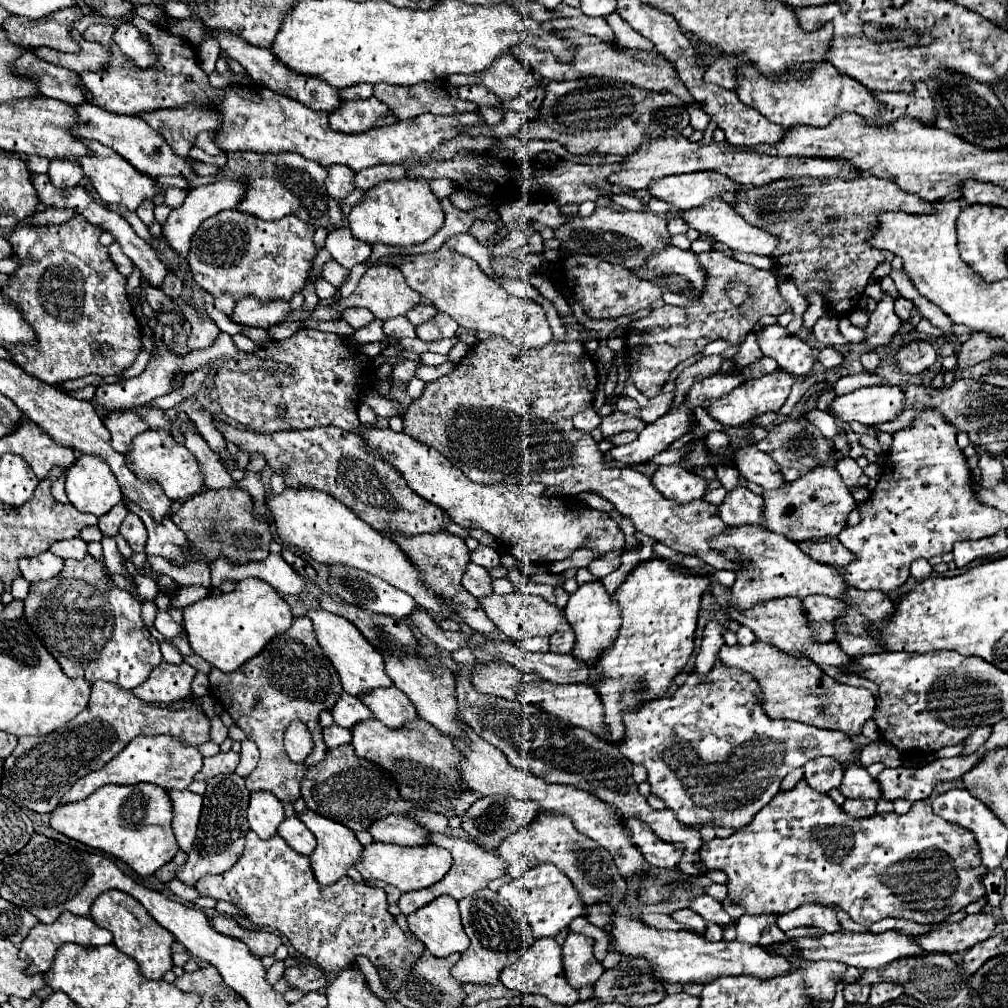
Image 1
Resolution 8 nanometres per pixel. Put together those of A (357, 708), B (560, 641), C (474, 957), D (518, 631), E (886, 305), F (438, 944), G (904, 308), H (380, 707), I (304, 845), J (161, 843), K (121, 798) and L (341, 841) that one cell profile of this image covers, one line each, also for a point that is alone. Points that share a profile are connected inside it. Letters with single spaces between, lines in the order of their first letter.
A
B
C
D
E
F
G
H
I
J K
L

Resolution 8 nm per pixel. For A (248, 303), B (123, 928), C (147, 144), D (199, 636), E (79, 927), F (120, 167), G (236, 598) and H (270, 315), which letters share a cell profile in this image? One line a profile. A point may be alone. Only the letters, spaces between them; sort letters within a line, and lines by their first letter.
A H
B
C
D G
E
F

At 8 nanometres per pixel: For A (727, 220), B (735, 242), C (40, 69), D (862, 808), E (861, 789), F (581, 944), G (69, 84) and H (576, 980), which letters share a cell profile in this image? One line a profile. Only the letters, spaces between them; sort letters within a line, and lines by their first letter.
A B
C G
D
E
F H

